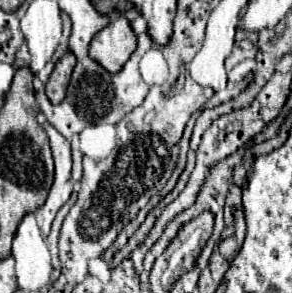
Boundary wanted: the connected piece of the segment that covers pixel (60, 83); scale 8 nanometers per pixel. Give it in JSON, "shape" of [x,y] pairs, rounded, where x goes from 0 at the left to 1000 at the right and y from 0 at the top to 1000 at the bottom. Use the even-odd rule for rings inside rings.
{"shape":[[[229,181],[223,195],[209,195],[202,215],[188,222],[188,235],[168,263],[168,283],[161,283],[161,331],[182,358],[195,358],[223,338],[223,311],[229,311],[250,229],[257,229],[257,188],[250,181]]]}

